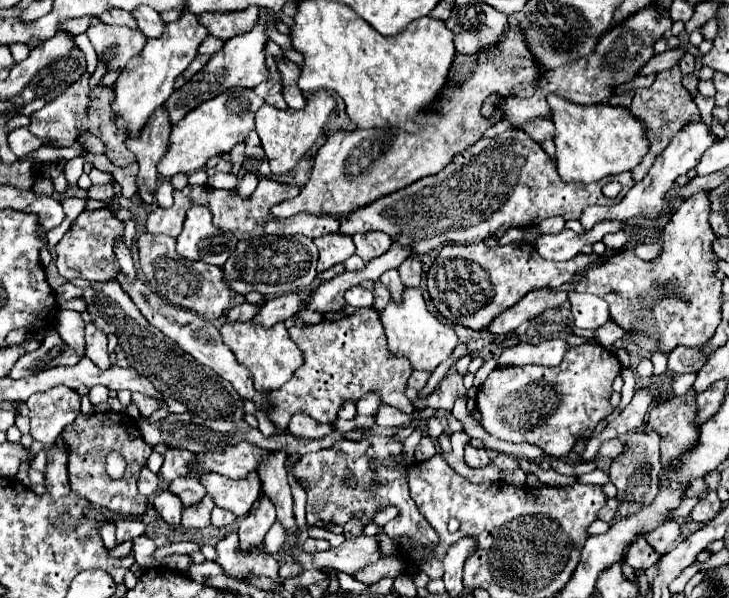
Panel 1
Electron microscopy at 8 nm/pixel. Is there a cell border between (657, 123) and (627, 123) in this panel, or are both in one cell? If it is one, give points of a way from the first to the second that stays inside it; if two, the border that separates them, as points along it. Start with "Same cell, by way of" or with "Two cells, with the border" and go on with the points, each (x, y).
Two cells, with the border (630, 108), (630, 111), (636, 117), (638, 117), (638, 119), (642, 119), (642, 121), (648, 126), (648, 137), (651, 139), (650, 150), (640, 163)

